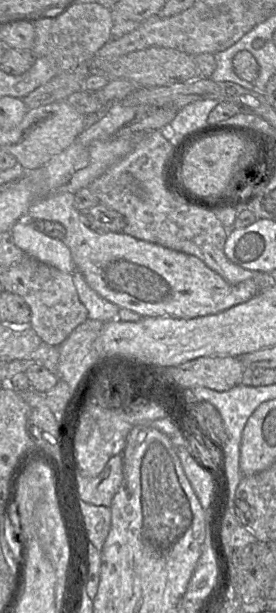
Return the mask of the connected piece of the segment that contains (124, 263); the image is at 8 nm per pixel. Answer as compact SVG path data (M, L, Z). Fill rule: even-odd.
M57 192L33 201L28 209L27 219L49 220L62 224L66 230L63 242L71 252L75 271L81 272L88 285L101 297L143 317L190 319L216 314L248 301L260 291L253 280L229 283L194 255L140 240L123 232L98 233L92 230L85 224L84 216L74 205L74 193Z

